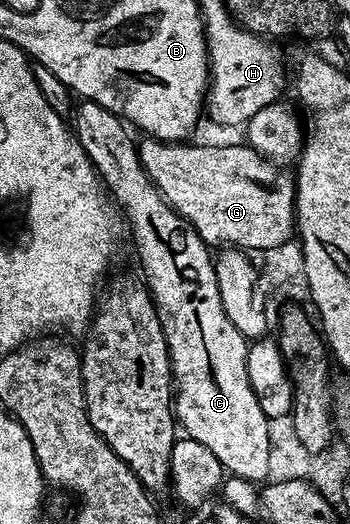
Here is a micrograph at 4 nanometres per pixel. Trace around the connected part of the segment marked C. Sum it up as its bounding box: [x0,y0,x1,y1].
[73,99,269,482]

